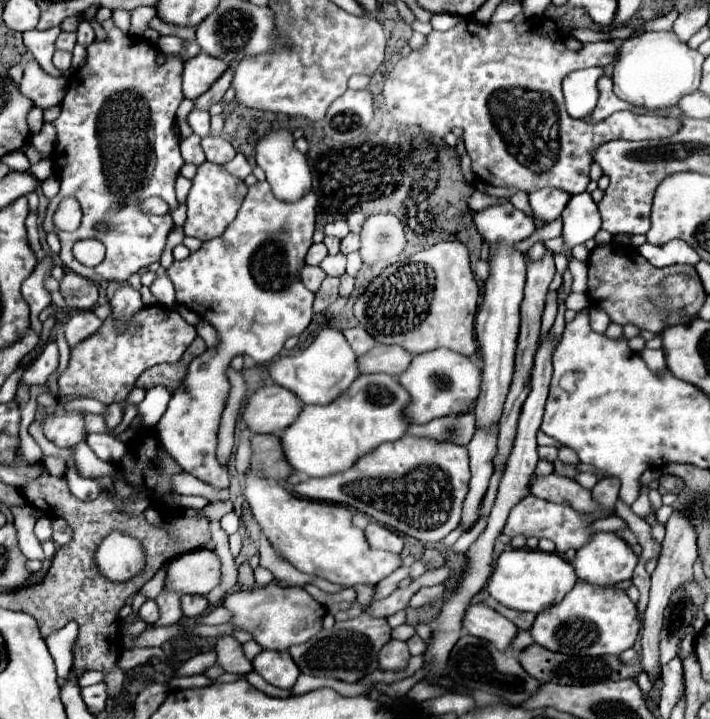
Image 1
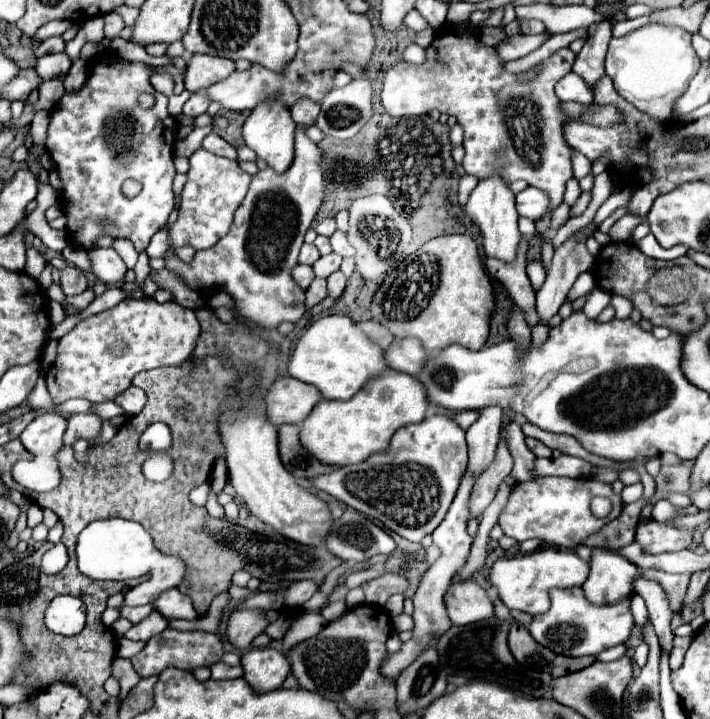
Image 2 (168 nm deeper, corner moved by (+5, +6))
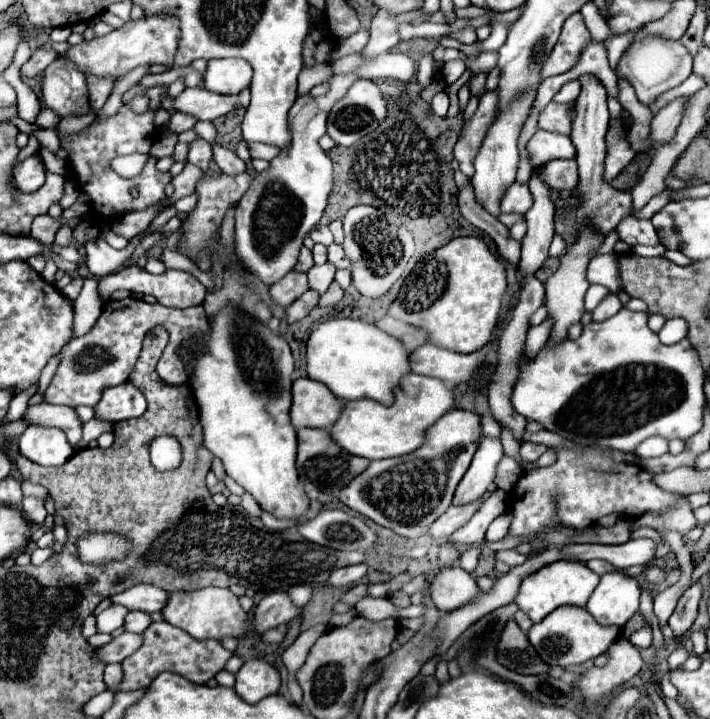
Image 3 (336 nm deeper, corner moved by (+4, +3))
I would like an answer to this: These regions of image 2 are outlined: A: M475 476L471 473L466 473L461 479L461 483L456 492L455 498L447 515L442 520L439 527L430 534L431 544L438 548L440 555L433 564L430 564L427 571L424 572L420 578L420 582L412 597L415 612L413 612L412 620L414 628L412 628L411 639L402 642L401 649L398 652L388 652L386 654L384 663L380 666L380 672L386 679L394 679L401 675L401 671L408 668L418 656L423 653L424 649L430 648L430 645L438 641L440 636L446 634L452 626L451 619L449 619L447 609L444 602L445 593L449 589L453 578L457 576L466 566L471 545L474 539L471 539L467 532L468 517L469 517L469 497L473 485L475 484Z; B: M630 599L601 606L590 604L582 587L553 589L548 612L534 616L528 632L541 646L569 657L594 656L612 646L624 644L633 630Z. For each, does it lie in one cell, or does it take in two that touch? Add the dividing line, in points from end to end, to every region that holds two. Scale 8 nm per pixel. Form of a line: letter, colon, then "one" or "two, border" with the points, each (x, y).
A: one
B: one

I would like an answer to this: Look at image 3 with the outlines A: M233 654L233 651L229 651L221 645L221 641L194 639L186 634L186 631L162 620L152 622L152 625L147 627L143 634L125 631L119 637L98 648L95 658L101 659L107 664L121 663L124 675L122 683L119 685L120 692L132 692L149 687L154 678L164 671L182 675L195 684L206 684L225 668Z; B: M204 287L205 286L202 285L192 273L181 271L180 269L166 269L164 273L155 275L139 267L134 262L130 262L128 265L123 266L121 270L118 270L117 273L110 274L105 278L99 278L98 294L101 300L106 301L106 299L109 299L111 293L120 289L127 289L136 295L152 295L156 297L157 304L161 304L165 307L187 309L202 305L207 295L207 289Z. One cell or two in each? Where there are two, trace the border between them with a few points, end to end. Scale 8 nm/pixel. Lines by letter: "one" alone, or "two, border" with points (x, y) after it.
A: two, border (143, 634), (141, 644), (132, 654), (129, 654), (120, 662)
B: one

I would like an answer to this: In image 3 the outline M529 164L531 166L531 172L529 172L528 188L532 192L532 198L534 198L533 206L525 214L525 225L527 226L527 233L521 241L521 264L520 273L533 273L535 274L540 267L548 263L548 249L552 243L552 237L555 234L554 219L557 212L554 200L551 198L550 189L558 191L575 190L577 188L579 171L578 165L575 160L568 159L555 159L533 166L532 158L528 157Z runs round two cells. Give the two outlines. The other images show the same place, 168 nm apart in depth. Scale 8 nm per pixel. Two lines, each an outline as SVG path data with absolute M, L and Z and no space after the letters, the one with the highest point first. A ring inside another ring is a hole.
M528 157L531 166L528 188L534 198L533 206L525 214L527 233L521 241L520 273L535 274L540 267L548 263L548 249L555 234L554 219L557 212L551 198L550 185L541 177L545 164L533 166L532 158Z
M550 160L542 168L541 177L546 180L551 189L573 191L577 188L579 178L578 165L575 160Z

